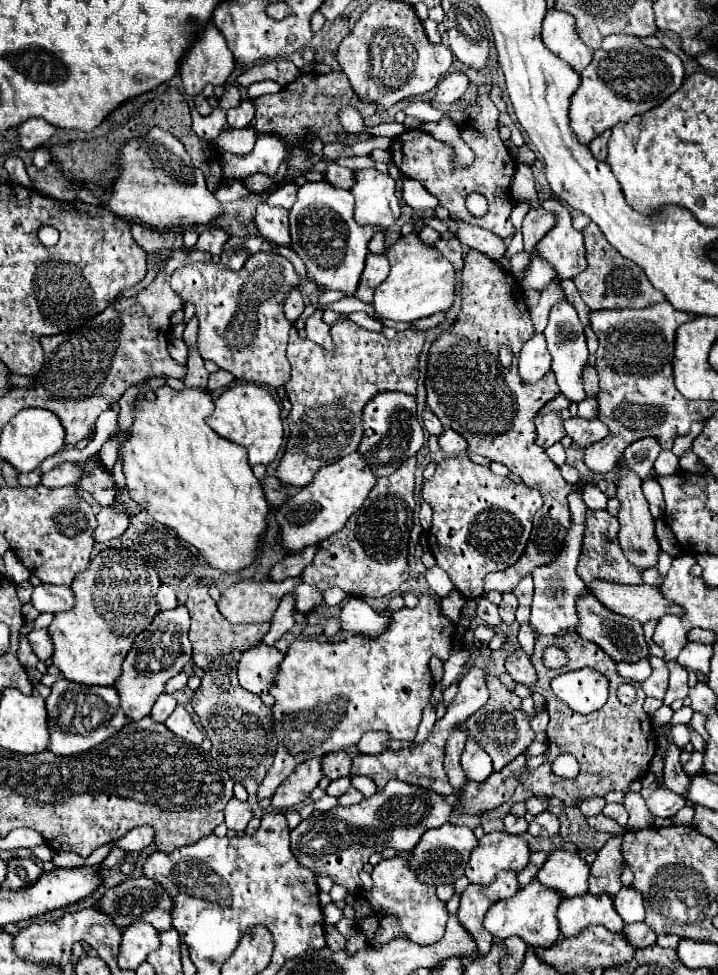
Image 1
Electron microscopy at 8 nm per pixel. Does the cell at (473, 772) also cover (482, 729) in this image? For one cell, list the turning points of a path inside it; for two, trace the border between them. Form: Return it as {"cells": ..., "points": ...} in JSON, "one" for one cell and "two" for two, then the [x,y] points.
{"cells":"two","points":[[467,735],[473,735],[473,737],[477,739],[478,744],[490,755],[490,758],[493,760],[493,771]]}

